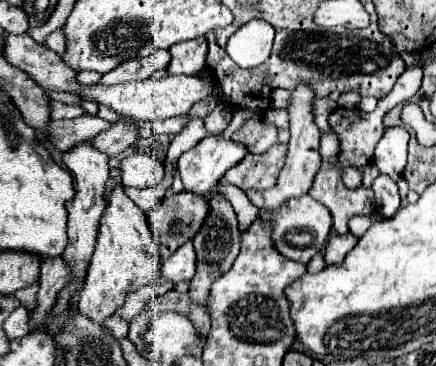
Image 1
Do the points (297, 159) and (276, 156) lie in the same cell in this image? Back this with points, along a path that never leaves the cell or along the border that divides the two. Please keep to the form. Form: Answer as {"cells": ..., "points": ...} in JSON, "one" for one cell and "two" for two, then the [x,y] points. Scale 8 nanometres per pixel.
{"cells":"two","points":[[284,166],[284,164],[286,163],[286,156],[288,153],[287,144]]}

